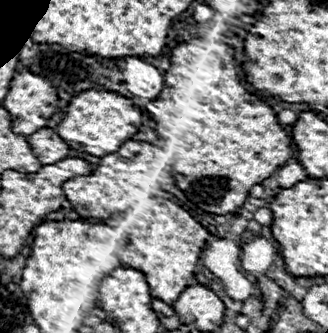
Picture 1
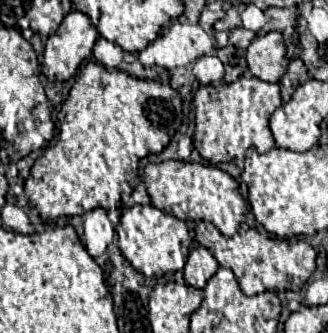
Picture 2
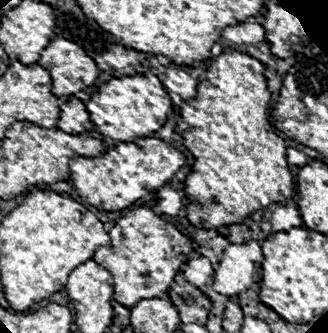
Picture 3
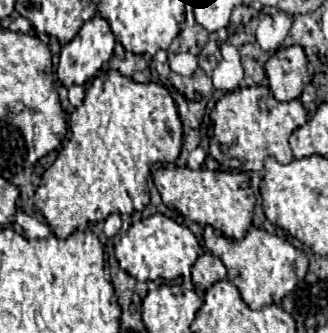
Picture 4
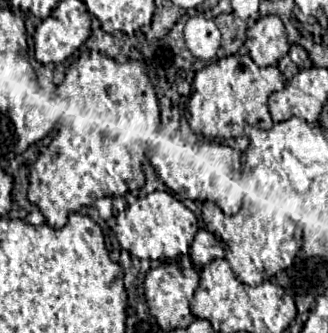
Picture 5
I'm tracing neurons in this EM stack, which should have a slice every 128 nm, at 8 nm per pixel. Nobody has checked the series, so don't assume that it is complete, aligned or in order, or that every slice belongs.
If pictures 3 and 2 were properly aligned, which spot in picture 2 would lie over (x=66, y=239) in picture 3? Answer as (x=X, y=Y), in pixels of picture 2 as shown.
(x=286, y=176)

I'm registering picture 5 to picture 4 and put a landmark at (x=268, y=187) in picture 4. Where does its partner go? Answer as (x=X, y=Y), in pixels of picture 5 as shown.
(x=249, y=163)

